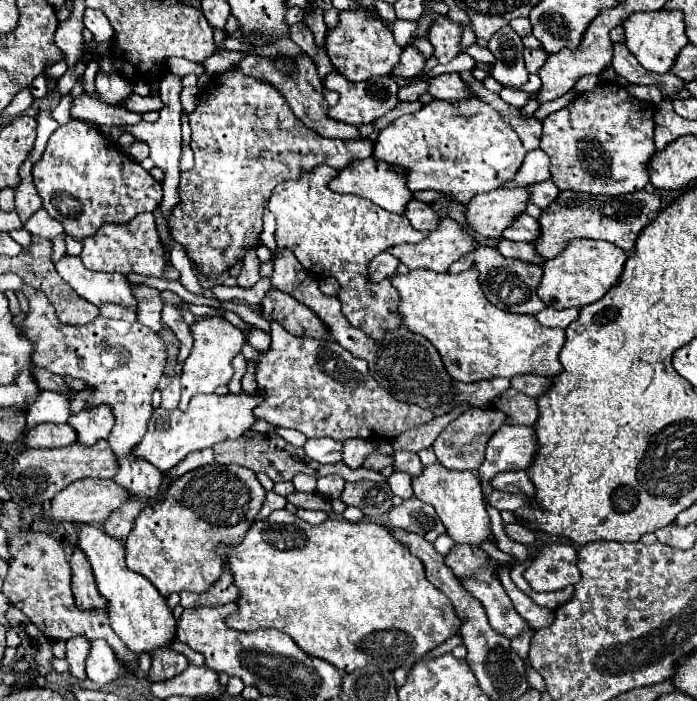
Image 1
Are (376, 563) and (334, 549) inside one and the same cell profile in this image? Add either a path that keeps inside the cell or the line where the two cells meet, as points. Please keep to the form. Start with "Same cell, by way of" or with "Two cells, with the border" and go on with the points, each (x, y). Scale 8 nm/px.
Same cell, by way of (370, 546)

